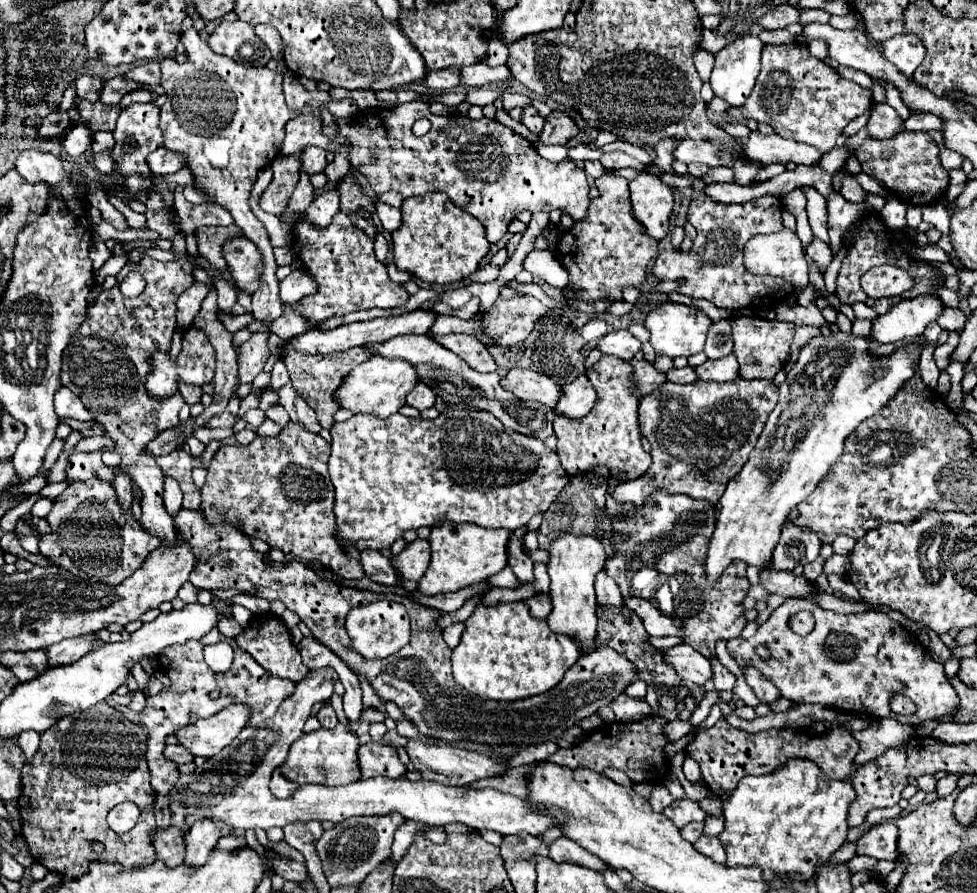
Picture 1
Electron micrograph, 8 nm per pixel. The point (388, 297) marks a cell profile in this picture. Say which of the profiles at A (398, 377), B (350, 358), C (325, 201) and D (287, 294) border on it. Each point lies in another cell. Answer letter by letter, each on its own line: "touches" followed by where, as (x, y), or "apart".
A: apart
B: apart
C: touches (318, 224)
D: touches (314, 283)

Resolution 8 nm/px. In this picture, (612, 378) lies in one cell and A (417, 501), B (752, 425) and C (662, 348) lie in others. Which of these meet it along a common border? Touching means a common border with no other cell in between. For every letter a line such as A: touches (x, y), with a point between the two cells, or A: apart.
A: touches (562, 465)
B: touches (636, 478)
C: apart

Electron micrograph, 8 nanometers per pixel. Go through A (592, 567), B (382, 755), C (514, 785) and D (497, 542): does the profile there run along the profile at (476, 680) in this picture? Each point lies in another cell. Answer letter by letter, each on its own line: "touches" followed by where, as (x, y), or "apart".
A: touches (563, 633)
B: apart
C: apart
D: apart

